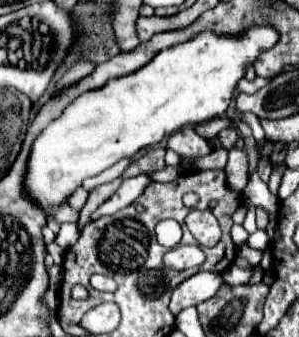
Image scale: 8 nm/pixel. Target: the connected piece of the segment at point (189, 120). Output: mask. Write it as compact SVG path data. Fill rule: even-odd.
M266 26L252 28L250 32L246 32L242 36L218 36L212 32L202 32L202 34L194 36L190 42L184 42L184 44L178 44L172 48L164 48L140 70L130 72L120 78L110 78L102 88L82 92L34 140L30 156L28 156L24 182L22 182L26 198L30 202L34 202L46 214L48 228L57 235L60 230L60 222L54 218L54 210L60 208L70 198L70 194L78 186L82 186L82 182L86 178L92 178L92 176L104 172L106 168L110 168L124 156L132 158L136 152L160 144L164 138L168 138L172 132L176 132L184 126L196 126L200 122L222 116L231 102L232 92L234 92L238 80L244 74L244 68L248 68L256 60L260 50L272 48L272 44L276 44L276 40L278 40L278 32L274 32L274 28L266 28Z

